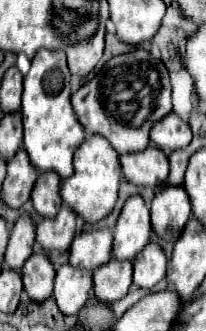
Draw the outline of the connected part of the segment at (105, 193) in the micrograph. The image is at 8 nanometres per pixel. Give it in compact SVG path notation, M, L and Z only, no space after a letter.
M92 135L88 137L74 153L74 175L68 181L60 183L60 197L66 207L70 207L76 215L80 215L86 223L98 223L104 219L118 199L118 185L120 177L120 157L112 153L112 147L104 137Z

